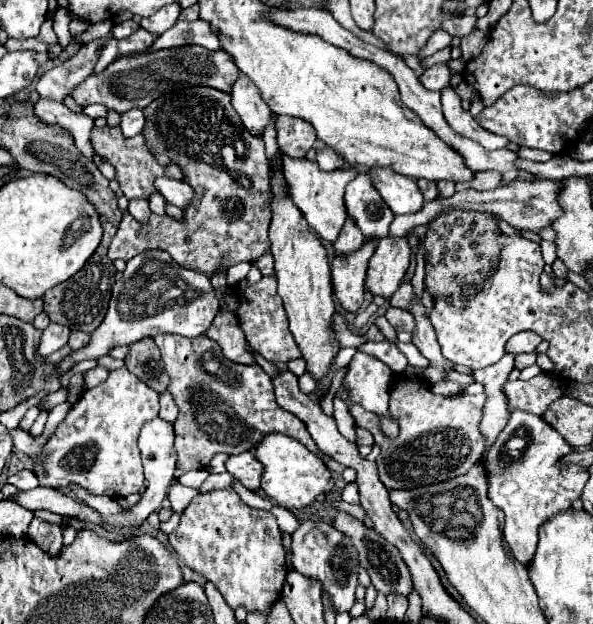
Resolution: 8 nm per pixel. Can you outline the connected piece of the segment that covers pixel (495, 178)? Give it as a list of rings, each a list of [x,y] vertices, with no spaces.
[[[479,172],[479,174],[475,176],[475,180],[471,180],[471,184],[459,184],[459,186],[455,186],[455,188],[457,188],[457,190],[467,190],[467,188],[493,190],[501,186],[501,174],[499,172]]]

